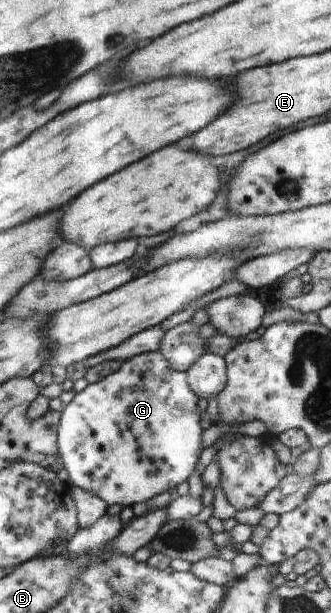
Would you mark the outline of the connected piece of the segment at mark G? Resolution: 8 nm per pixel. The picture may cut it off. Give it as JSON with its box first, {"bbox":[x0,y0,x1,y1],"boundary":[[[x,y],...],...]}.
{"bbox":[57,351,206,508],"boundary":[[[159,351],[147,352],[130,358],[116,372],[109,374],[97,383],[89,384],[87,388],[75,394],[73,400],[67,406],[65,405],[57,432],[58,454],[61,456],[61,460],[63,460],[64,470],[68,473],[70,485],[76,485],[87,492],[93,493],[103,502],[106,502],[108,506],[116,504],[124,508],[146,502],[153,496],[165,492],[165,490],[175,491],[176,486],[186,482],[194,472],[202,454],[201,439],[206,425],[205,415],[199,411],[199,400],[191,391],[191,388],[189,388],[189,384],[187,384],[185,371],[171,369],[167,360],[163,358]]]}

